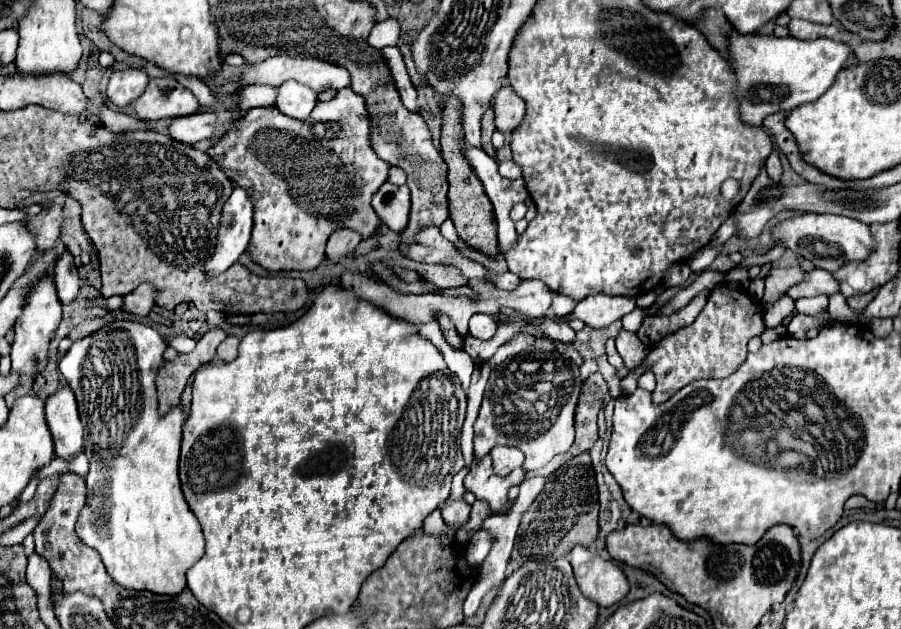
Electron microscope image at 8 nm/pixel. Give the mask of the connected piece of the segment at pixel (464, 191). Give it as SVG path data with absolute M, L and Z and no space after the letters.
M447 97L447 103L443 103L441 107L441 119L443 119L443 127L441 127L441 157L449 167L447 179L449 179L449 217L455 223L455 229L459 233L459 237L471 245L477 247L479 251L487 253L487 255L495 255L499 249L495 247L495 215L493 215L493 207L491 201L483 189L483 185L479 183L479 177L475 175L473 167L469 165L465 153L463 153L463 105L457 97Z

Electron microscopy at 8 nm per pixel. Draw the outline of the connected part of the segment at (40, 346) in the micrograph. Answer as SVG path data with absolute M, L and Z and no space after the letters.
M47 277L43 279L43 283L39 283L39 287L35 287L35 291L31 291L31 303L27 303L27 307L23 309L19 323L15 323L15 341L11 349L13 373L17 373L19 377L37 377L43 373L43 369L47 367L47 349L59 323L61 323L61 303L55 295L53 281Z

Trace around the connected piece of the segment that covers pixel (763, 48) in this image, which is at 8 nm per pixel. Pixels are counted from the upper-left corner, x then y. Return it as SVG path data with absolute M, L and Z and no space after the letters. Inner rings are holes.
M733 31L733 35L731 35L731 59L735 61L733 63L733 71L735 71L737 81L739 81L737 95L741 99L743 121L751 123L751 125L761 125L763 115L771 115L771 113L779 113L779 111L789 113L789 111L797 109L799 105L805 105L805 103L811 103L811 101L819 99L833 85L837 73L845 67L845 63L847 63L847 59L851 55L853 55L853 49L851 49L849 43L827 39L827 37L819 37L815 41L799 41L795 37L739 35L737 31ZM777 89L785 89L787 95L783 95L779 99L779 91Z

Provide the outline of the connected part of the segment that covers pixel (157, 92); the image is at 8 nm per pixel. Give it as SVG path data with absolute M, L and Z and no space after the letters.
M155 77L147 91L133 101L133 109L141 119L175 119L195 113L197 99L173 77Z

